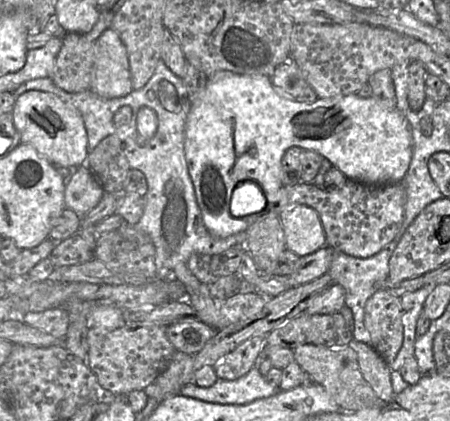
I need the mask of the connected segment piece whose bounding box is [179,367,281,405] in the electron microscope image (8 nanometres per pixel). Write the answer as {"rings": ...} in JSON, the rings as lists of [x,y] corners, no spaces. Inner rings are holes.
{"rings":[[[256,367],[236,380],[218,379],[210,387],[200,387],[188,382],[179,391],[185,397],[203,402],[230,405],[245,405],[257,399],[273,396],[281,391],[270,385]]]}

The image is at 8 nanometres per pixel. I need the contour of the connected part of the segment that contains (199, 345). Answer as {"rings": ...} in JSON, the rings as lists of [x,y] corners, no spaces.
{"rings":[[[182,319],[165,327],[165,333],[176,351],[189,355],[198,353],[214,336],[216,330],[199,319]]]}

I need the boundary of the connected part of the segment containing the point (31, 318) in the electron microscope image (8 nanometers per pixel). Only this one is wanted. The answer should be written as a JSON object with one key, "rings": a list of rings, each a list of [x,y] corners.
{"rings":[[[56,307],[27,313],[21,317],[21,321],[58,339],[65,339],[70,325],[70,315],[64,307]]]}

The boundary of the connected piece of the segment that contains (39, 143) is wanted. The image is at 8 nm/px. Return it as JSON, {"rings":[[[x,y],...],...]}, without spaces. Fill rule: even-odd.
{"rings":[[[29,90],[20,94],[11,111],[20,142],[31,145],[53,165],[79,167],[85,165],[88,138],[78,110],[54,94]]]}

